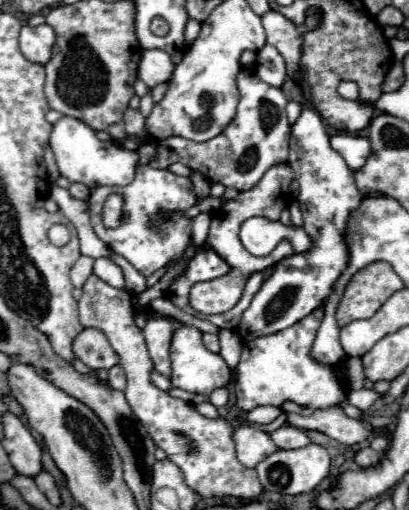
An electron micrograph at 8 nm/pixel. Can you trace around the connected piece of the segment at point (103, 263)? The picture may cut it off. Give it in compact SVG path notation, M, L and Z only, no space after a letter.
M97 258L93 272L95 272L103 282L107 282L109 286L113 286L113 288L125 288L123 272L121 272L121 268L117 268L117 264L113 264L111 258Z

